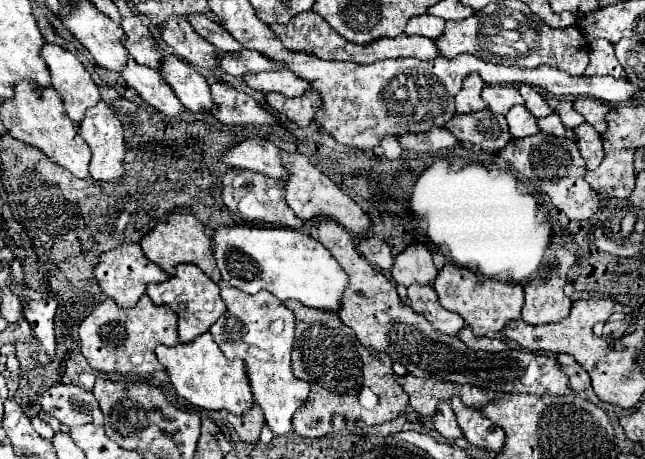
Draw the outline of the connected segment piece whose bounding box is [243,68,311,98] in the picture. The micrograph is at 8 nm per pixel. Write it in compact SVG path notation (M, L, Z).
M271 70L271 72L257 72L257 74L245 74L245 84L263 90L263 92L279 92L283 96L301 96L301 92L307 92L311 84L307 80L301 80L293 76L289 70Z

